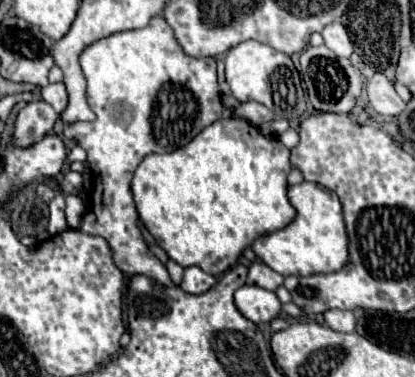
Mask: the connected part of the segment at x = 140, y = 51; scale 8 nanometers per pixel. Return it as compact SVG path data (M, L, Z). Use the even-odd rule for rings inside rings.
M155 16L141 30L117 32L85 48L81 54L81 68L87 78L87 100L89 100L91 110L97 114L97 120L69 124L65 126L65 132L63 132L67 138L73 138L87 152L87 164L97 178L95 196L99 200L93 202L93 210L89 210L83 216L81 230L91 236L101 236L111 246L113 262L125 276L145 274L165 286L171 286L173 282L169 278L165 264L161 264L159 258L149 252L147 242L139 230L139 214L137 214L129 184L131 184L135 168L141 164L141 160L147 154L173 152L185 146L187 142L191 142L203 128L207 128L209 124L221 118L223 104L221 104L221 90L217 84L217 74L215 74L215 58L191 58L189 54L183 54L183 48L179 46L171 26L165 22L163 16ZM165 86L177 90L177 94L175 98L171 96L171 100L167 102L167 108L163 108L163 120L151 120L153 104Z

